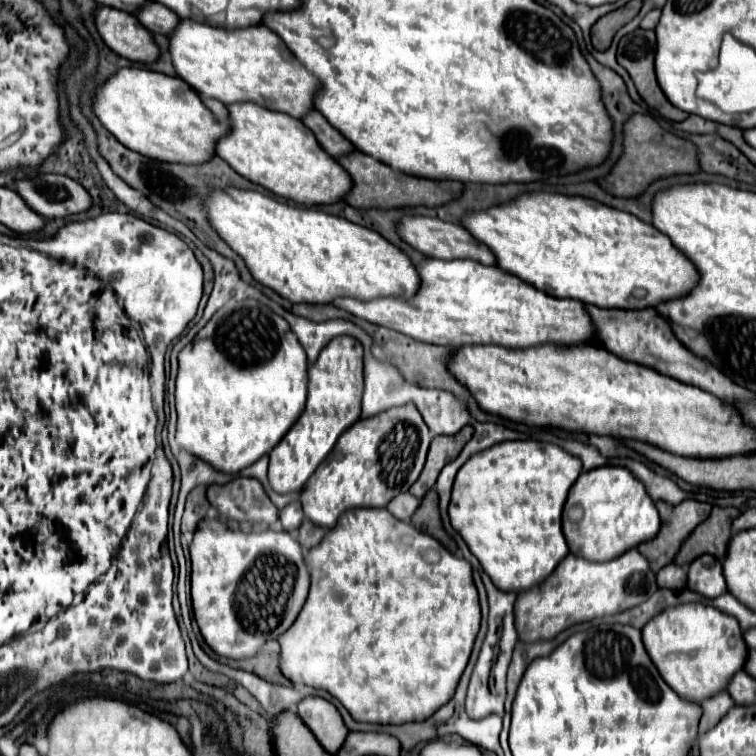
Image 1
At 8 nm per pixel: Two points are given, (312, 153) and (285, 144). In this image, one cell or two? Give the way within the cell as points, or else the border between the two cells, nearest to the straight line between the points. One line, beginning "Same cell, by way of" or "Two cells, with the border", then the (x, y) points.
Same cell, by way of (297, 147)

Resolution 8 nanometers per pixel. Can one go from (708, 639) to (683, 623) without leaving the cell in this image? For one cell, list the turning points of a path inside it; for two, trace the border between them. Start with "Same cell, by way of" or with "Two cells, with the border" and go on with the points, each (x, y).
Same cell, by way of (697, 625)

